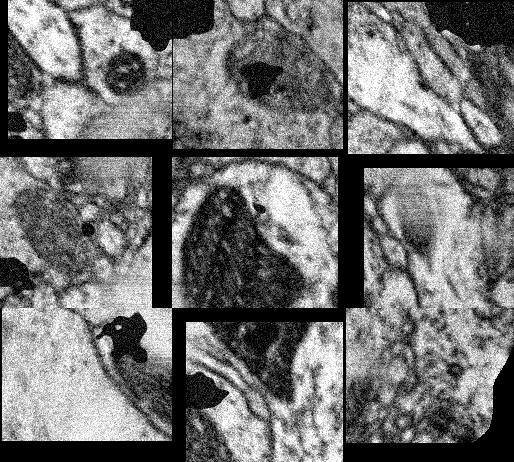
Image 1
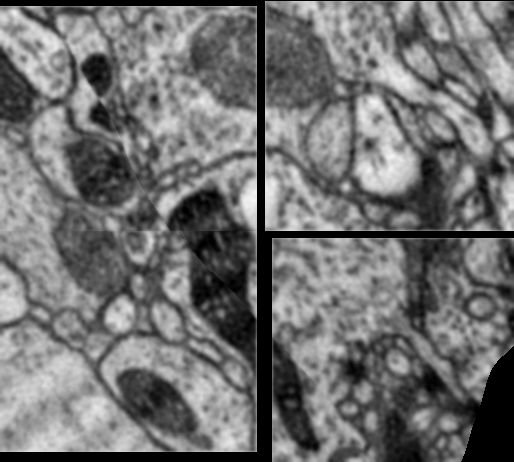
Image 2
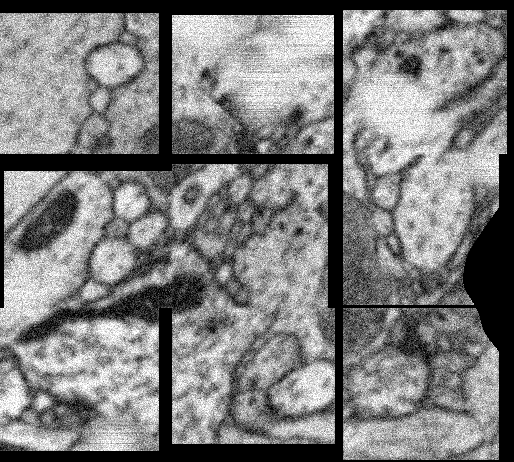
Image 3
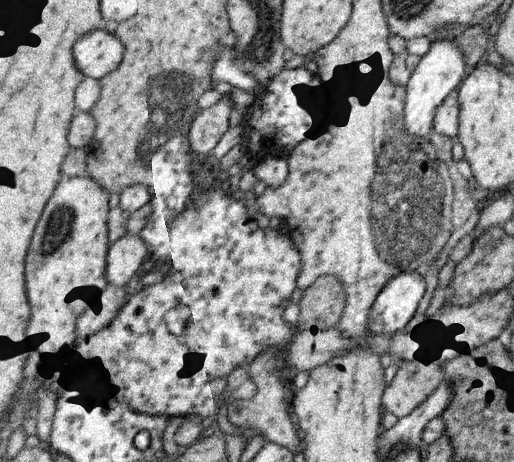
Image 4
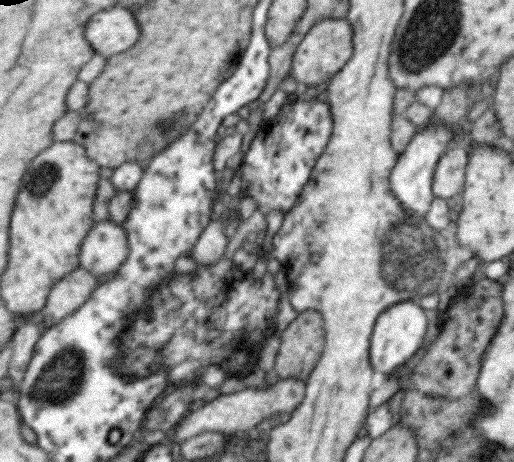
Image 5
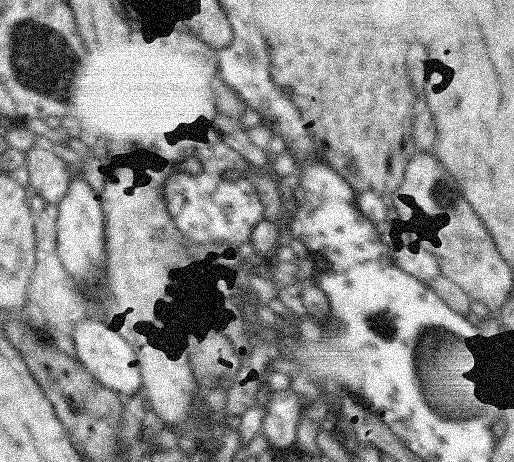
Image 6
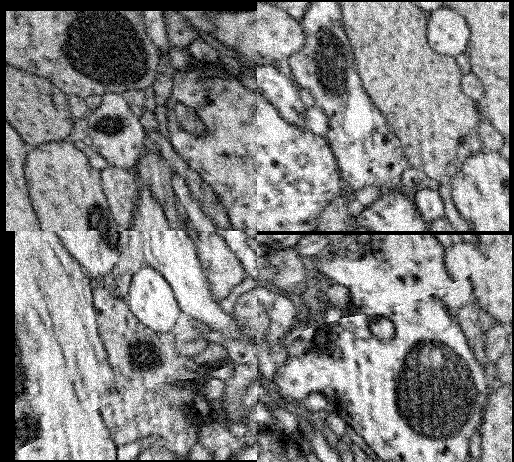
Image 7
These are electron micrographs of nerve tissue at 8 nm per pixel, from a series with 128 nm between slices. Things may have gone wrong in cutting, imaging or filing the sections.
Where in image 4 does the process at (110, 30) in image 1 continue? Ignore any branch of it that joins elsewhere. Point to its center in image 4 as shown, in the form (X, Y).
(318, 12)

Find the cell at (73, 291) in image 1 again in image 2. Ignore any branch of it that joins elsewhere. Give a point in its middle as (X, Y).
(120, 314)

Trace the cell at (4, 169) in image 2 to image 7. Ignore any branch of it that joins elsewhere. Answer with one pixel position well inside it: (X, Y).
(387, 41)

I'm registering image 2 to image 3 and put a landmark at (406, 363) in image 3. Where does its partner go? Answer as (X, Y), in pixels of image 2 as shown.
(340, 14)

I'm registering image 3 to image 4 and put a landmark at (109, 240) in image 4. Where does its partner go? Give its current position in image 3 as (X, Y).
(86, 246)

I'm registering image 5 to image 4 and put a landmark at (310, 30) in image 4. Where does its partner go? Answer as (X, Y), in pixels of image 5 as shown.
(321, 70)

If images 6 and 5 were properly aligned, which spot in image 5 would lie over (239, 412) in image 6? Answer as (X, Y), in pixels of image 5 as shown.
(277, 409)

